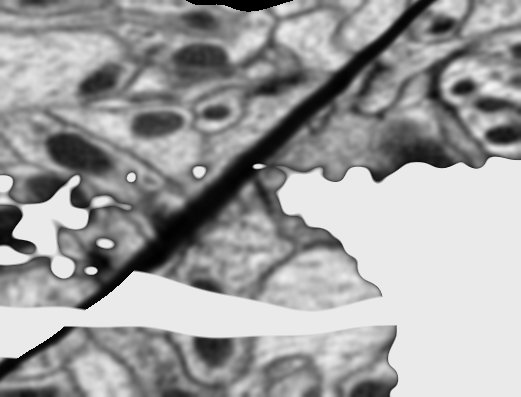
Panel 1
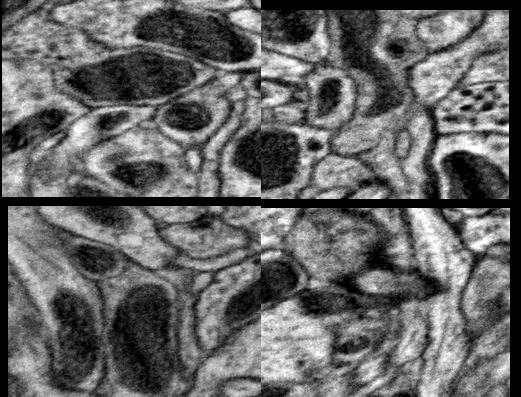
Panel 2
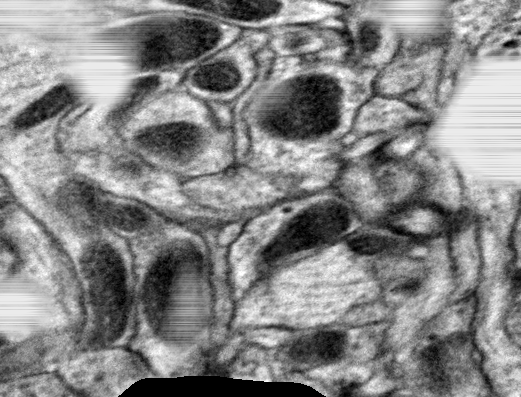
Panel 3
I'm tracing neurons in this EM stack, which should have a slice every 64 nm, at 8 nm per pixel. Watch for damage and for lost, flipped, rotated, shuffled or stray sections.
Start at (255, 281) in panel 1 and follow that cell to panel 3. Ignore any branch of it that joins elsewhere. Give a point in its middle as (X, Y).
(283, 233)

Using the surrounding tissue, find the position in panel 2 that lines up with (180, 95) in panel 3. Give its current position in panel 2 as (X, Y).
(150, 132)

